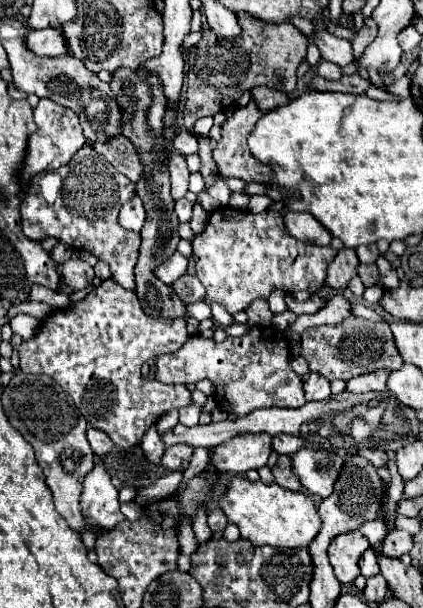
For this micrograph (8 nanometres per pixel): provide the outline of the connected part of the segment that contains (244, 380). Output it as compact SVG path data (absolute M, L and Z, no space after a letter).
M254 327L242 337L228 337L222 343L216 343L214 339L204 339L200 335L190 337L176 353L160 355L156 359L156 379L162 383L198 383L200 379L210 379L216 387L216 403L222 411L244 417L254 409L262 407L302 407L306 403L302 379L292 371L290 367L290 353L288 353L288 339L282 331L274 327Z

